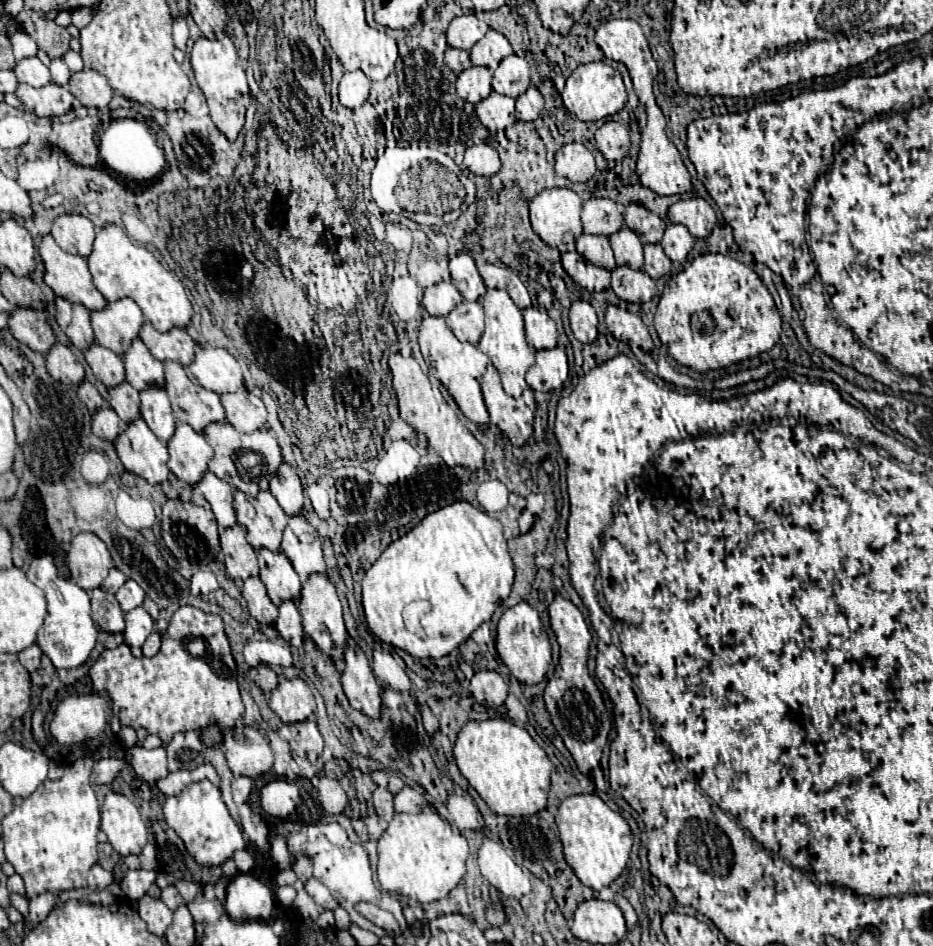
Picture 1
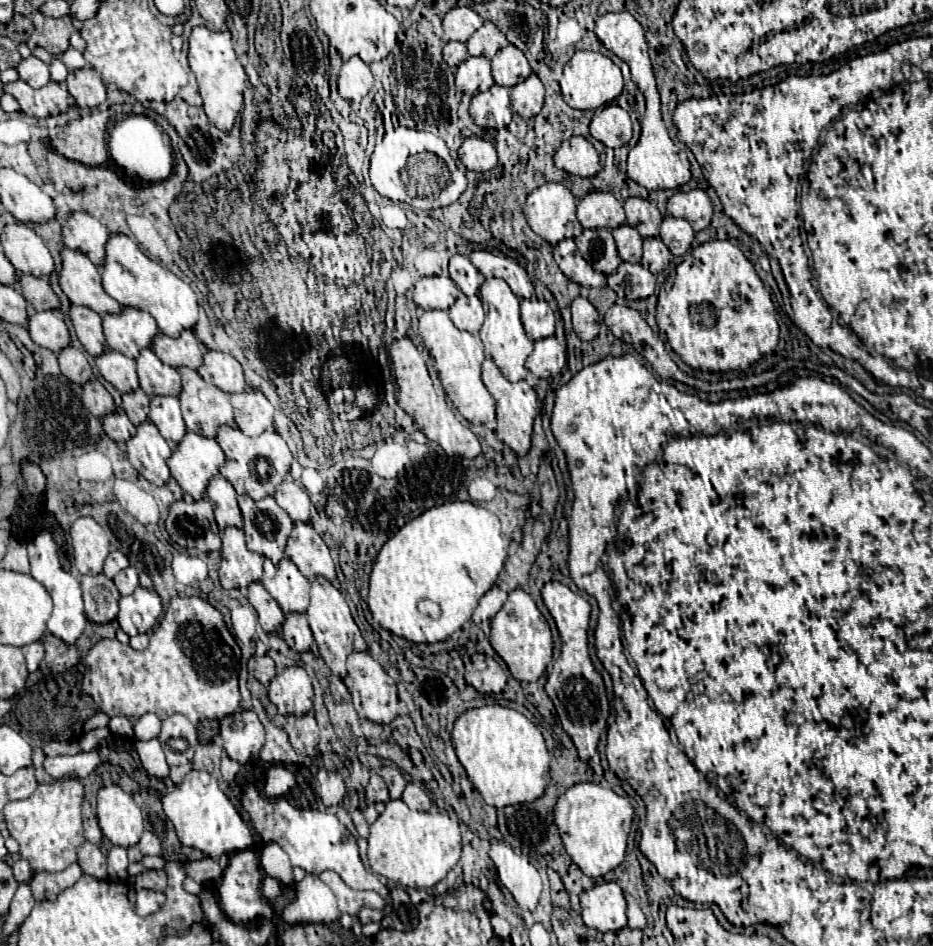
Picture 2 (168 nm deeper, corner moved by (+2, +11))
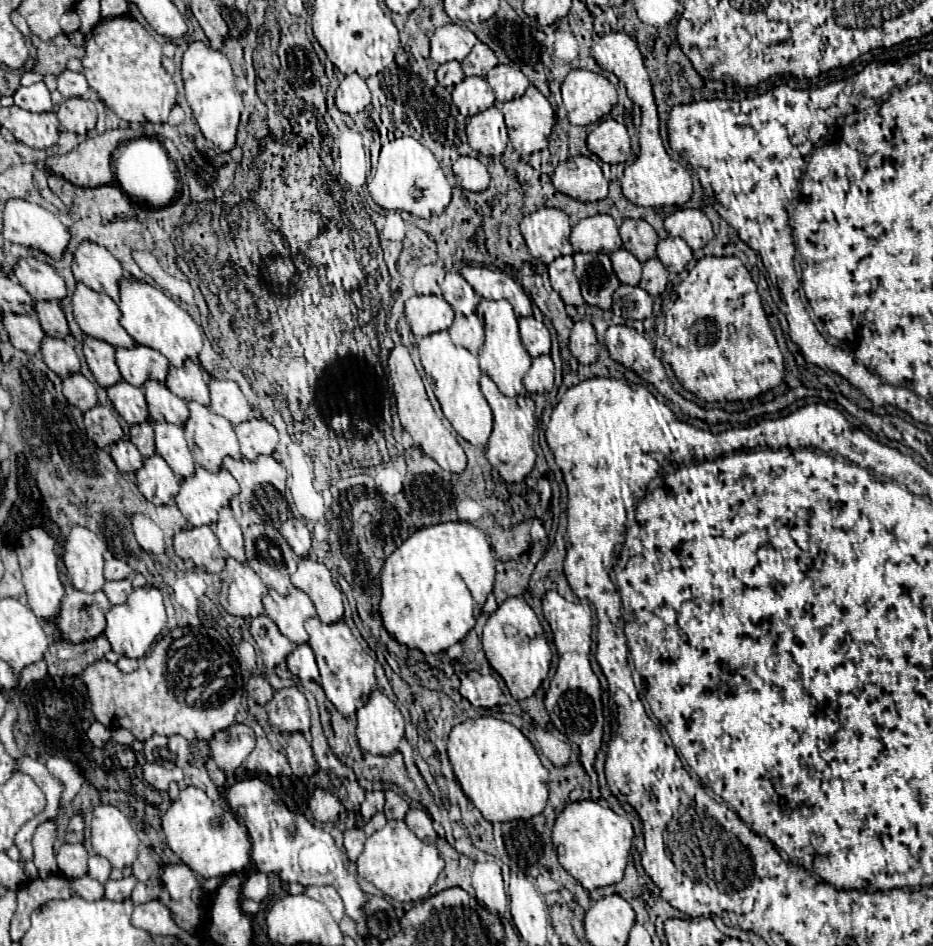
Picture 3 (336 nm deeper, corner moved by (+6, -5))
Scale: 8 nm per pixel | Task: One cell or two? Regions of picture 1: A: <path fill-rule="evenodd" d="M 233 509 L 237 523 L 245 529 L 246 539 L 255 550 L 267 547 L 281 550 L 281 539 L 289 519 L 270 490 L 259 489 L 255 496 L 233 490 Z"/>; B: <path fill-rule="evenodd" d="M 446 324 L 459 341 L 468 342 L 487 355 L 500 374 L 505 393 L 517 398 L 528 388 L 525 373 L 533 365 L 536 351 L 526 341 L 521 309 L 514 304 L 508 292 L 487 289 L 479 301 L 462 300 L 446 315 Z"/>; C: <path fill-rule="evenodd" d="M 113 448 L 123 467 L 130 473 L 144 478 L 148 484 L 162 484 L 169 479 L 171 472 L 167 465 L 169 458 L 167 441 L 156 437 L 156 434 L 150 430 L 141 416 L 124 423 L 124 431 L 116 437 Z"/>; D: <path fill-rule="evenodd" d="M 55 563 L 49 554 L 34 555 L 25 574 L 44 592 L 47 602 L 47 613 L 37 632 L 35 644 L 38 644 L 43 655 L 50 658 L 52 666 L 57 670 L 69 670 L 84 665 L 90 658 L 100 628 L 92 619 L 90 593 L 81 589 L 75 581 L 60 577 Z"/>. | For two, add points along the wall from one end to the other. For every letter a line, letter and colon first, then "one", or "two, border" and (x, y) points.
A: one
B: two, border (479, 301), (483, 310), (484, 326), (476, 345)
C: one
D: one

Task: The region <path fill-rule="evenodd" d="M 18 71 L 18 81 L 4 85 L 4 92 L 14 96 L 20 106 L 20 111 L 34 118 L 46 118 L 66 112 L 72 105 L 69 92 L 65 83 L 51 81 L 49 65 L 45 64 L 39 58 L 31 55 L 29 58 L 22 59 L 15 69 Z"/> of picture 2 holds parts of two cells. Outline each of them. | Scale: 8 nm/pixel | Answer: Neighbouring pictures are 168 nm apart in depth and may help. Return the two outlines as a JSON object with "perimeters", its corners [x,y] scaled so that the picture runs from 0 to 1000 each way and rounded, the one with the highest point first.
{"perimeters":[[[[36,58],[24,62],[16,74],[19,75],[20,84],[33,93],[45,93],[55,87],[53,69]]],[[[19,84],[3,93],[5,98],[17,104],[21,117],[36,125],[66,121],[77,111],[70,88],[55,86],[45,93],[33,93]]]]}

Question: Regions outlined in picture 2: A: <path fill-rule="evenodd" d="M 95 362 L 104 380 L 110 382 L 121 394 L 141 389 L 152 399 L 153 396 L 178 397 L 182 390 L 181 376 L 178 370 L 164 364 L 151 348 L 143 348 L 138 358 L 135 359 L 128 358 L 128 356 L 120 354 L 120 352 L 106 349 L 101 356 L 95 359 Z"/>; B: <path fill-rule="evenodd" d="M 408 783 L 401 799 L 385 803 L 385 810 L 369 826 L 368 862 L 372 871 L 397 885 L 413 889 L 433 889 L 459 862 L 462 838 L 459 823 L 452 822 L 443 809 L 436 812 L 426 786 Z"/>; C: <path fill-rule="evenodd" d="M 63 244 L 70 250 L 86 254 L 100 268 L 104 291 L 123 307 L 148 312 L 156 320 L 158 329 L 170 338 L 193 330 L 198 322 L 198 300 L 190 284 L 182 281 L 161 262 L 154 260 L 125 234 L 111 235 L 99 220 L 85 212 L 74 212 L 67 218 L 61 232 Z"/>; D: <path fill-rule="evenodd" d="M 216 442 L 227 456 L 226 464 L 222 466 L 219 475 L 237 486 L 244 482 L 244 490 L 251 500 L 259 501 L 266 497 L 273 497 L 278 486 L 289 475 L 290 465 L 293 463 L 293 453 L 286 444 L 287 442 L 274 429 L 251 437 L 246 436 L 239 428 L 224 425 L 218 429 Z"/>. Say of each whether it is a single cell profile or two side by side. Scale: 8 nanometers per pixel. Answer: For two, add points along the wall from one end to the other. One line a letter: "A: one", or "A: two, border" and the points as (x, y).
A: two, border (135, 359), (136, 374), (140, 388)
B: two, border (400, 799), (411, 809), (427, 811), (434, 808)
C: two, border (111, 235), (105, 243), (105, 258), (100, 267)
D: one

